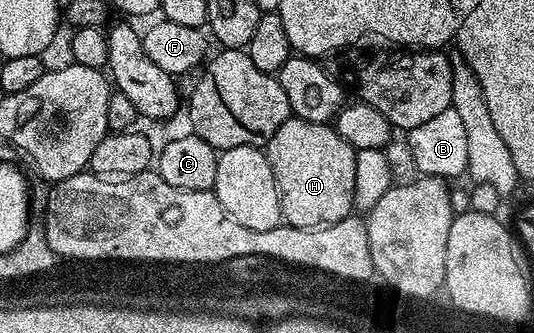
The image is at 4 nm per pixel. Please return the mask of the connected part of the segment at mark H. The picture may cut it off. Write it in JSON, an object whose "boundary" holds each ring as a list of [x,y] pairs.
{"boundary":[[[290,117],[270,137],[266,154],[280,194],[280,213],[290,227],[328,227],[354,211],[356,150],[337,133],[335,126]]]}

